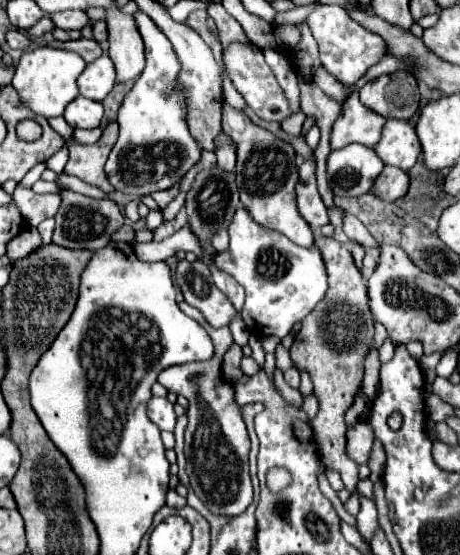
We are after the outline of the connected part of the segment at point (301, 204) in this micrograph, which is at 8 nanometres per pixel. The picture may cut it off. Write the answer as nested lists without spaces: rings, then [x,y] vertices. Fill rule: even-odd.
[[[309,157],[299,165],[299,183],[297,183],[297,207],[303,219],[311,227],[329,225],[327,207],[321,201],[315,181],[315,157]]]

